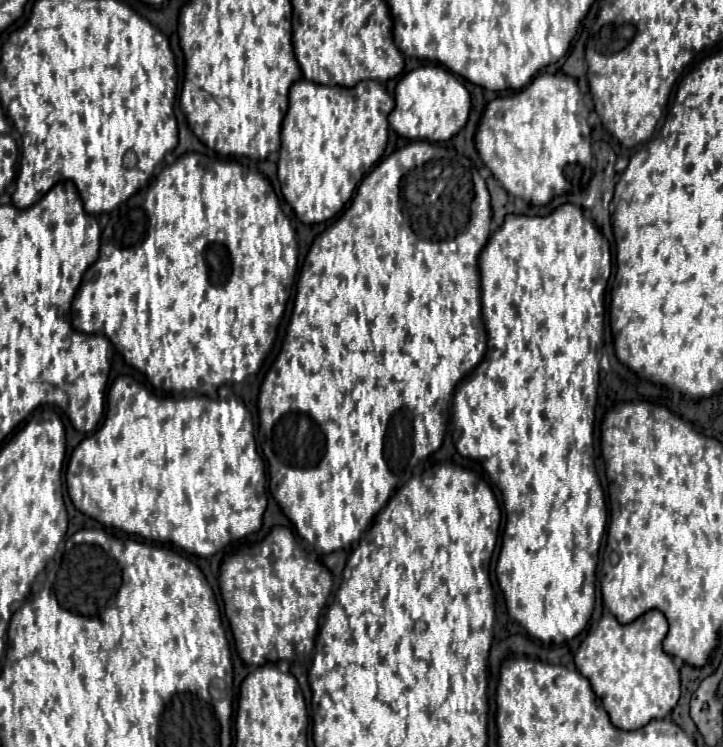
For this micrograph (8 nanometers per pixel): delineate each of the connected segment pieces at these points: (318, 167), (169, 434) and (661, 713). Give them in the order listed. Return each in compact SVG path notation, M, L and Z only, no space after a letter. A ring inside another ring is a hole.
M298 80L290 88L288 98L278 160L280 192L300 222L322 224L348 204L360 180L382 158L394 98L380 82L360 82L354 90L346 90L308 80Z
M122 376L112 384L112 388L108 392L108 412L106 412L104 424L76 446L76 450L70 456L68 470L66 470L68 496L72 500L72 504L76 506L76 510L80 510L82 514L98 520L106 528L114 528L114 530L120 530L120 532L126 532L126 534L132 534L132 536L138 536L144 540L152 540L158 544L172 544L188 554L200 556L200 558L208 558L208 556L216 554L222 546L226 546L230 542L238 542L250 534L256 534L262 528L262 514L266 510L264 482L266 482L264 462L256 452L256 442L254 442L254 434L252 434L252 416L244 408L244 404L236 400L230 386L222 386L218 390L216 398L194 396L194 398L186 398L186 400L184 398L176 400L176 398L154 396L144 386L144 382L132 380L132 376Z
M658 610L644 614L632 624L620 624L612 614L606 614L598 622L598 626L582 640L578 648L578 654L574 658L578 672L584 678L588 678L594 692L602 700L602 706L608 712L612 724L618 726L620 730L638 730L646 726L650 720L666 718L680 698L680 674L674 668L674 660L662 650L662 640L666 638L666 634L668 634L668 622L664 614Z

